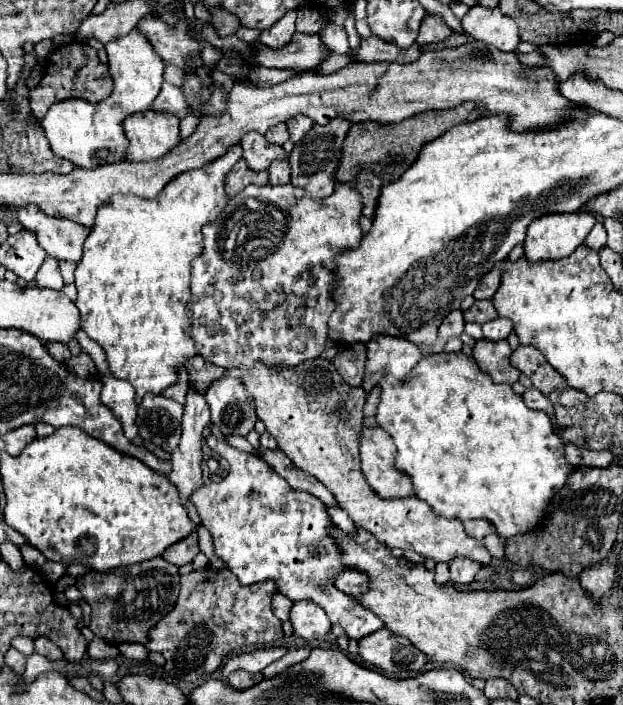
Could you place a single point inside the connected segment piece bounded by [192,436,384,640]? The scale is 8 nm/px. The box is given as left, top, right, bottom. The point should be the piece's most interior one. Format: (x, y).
(261, 528)

